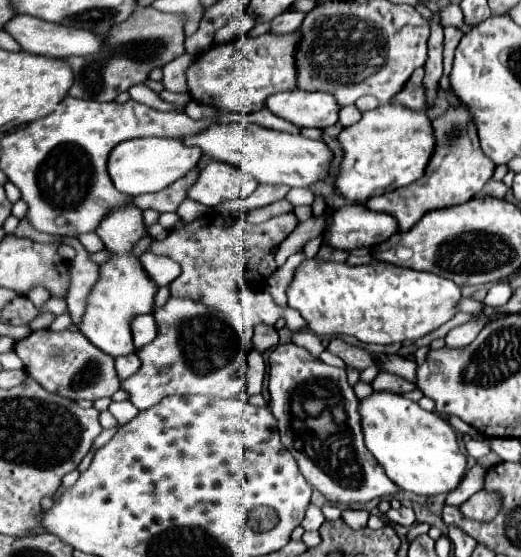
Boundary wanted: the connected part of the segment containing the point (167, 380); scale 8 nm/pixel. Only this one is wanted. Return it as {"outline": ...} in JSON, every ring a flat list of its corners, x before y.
{"outline":[[170,297,162,307,158,307,158,315,154,311,154,319,158,325,158,335,152,343,142,347,138,353,142,365,140,369,122,381,122,389,130,395,130,403,136,405,140,411,156,405,166,395,212,395,212,397,236,397,246,381,244,381,244,369,246,369,246,357,252,349,252,325,242,327,236,325,226,313,222,311,210,311,204,303,194,303,186,297]]}

